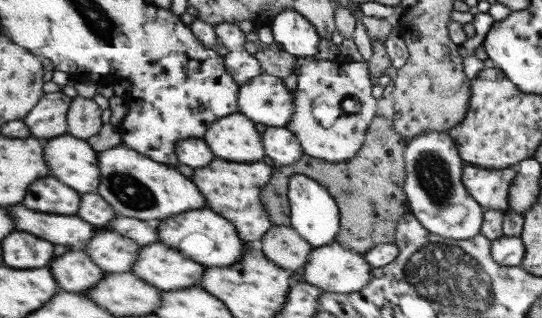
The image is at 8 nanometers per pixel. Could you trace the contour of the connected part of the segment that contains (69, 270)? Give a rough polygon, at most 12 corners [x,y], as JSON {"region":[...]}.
{"region":[[87,251],[49,264],[62,290],[83,294],[105,278]]}

